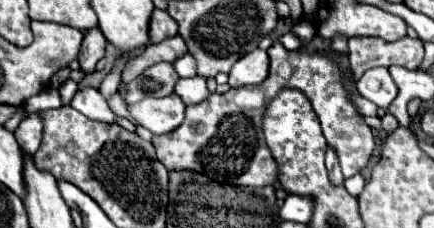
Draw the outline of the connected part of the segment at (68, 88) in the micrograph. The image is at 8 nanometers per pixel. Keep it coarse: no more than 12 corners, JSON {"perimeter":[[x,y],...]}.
{"perimeter":[[68,78],[59,90],[63,105],[70,102],[78,84]]}

